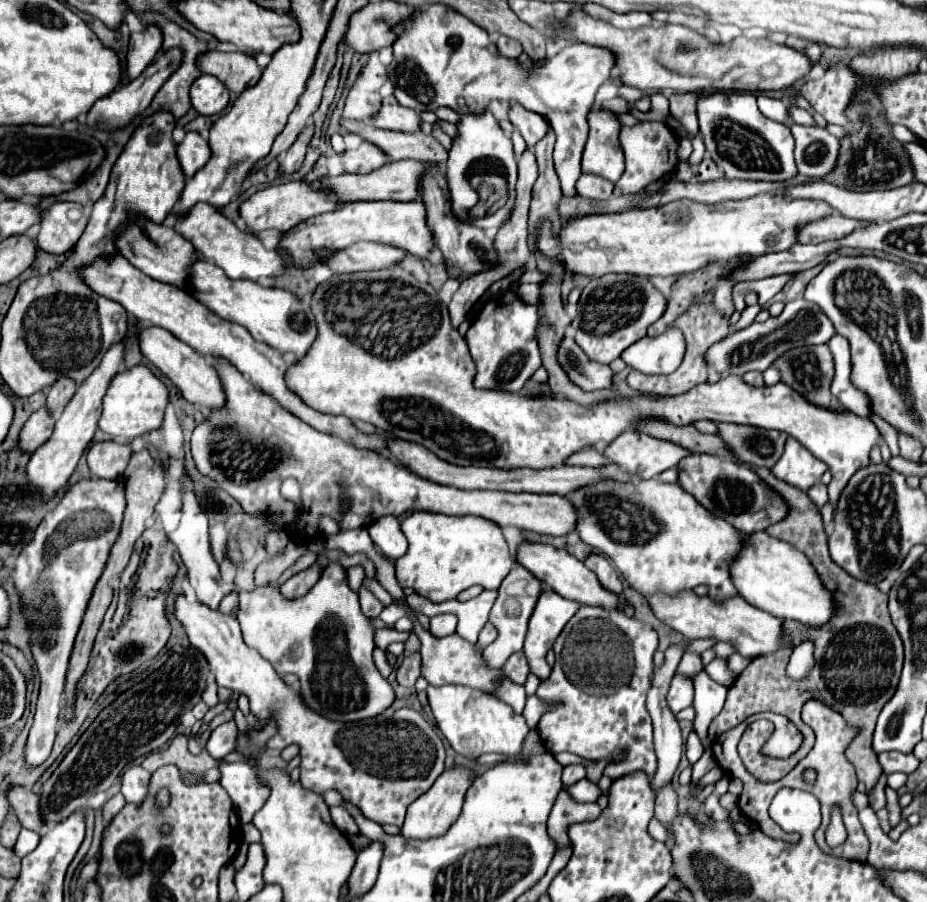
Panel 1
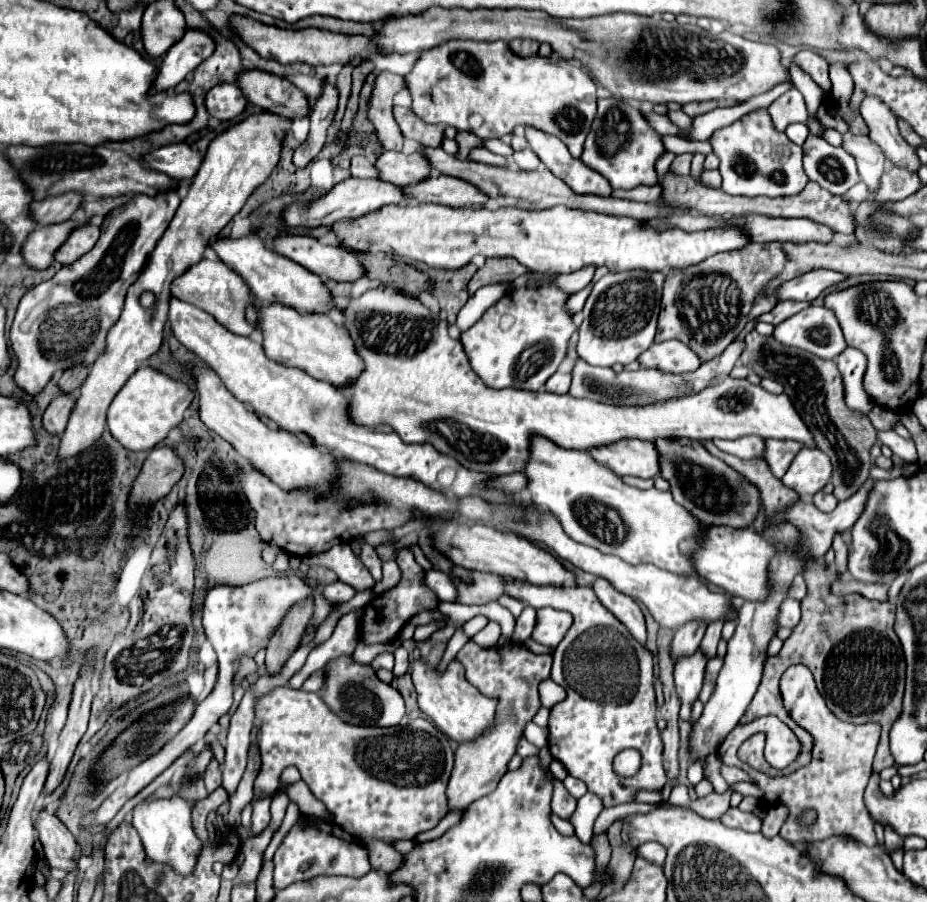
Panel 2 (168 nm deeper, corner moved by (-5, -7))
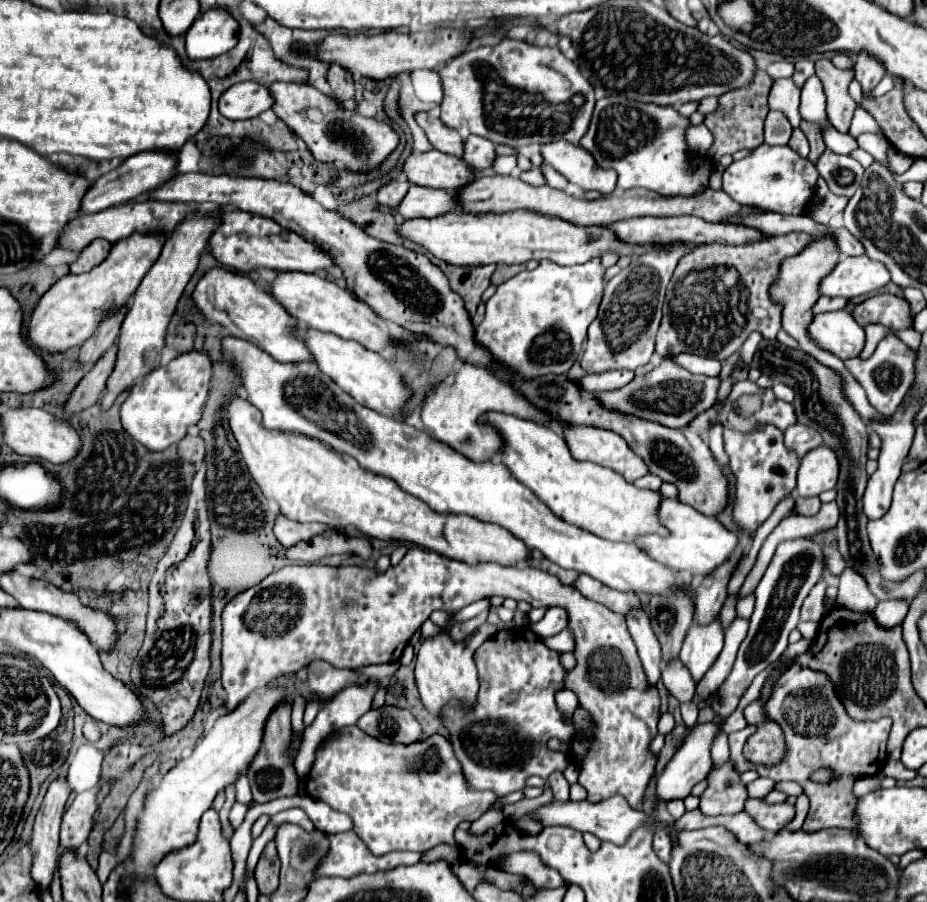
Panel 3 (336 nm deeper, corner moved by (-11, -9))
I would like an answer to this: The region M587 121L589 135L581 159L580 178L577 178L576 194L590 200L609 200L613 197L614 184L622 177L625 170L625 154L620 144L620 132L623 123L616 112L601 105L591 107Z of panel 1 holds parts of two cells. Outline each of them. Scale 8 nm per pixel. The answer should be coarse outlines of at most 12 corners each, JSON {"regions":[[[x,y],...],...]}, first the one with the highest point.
{"regions":[[[592,106],[581,171],[615,184],[625,170],[616,112]],[[582,173],[577,195],[609,200],[614,184],[605,177]]]}

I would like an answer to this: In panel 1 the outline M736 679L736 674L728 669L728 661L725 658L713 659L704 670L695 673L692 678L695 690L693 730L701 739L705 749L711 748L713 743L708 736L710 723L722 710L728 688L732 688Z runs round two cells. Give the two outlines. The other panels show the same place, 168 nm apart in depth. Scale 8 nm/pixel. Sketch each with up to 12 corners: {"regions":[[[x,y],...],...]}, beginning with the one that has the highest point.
{"regions":[[[725,658],[713,659],[704,667],[710,678],[732,688],[736,674]],[[695,673],[693,730],[709,749],[708,728],[722,710],[728,688]]]}

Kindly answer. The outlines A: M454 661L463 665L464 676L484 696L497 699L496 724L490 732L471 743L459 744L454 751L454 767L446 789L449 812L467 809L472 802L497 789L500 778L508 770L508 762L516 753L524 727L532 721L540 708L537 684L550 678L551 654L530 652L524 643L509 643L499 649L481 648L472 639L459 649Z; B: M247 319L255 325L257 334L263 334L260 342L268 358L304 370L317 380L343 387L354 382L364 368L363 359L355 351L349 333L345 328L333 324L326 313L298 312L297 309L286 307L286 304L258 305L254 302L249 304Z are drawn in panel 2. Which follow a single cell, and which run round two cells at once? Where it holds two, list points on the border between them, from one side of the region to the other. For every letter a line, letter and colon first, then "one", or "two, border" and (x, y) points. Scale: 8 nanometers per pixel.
A: one
B: one

